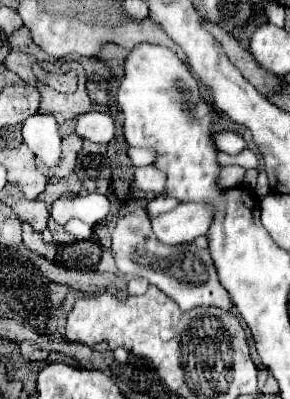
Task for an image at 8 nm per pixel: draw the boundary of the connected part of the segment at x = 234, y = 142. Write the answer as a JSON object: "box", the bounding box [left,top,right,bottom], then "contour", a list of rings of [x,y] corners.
{"box":[212,131,248,155],"contour":[[[234,131],[212,133],[212,141],[214,141],[216,151],[228,153],[228,155],[238,155],[238,153],[242,153],[248,147],[248,143],[244,141],[244,137],[238,135],[238,133],[234,133]]]}

